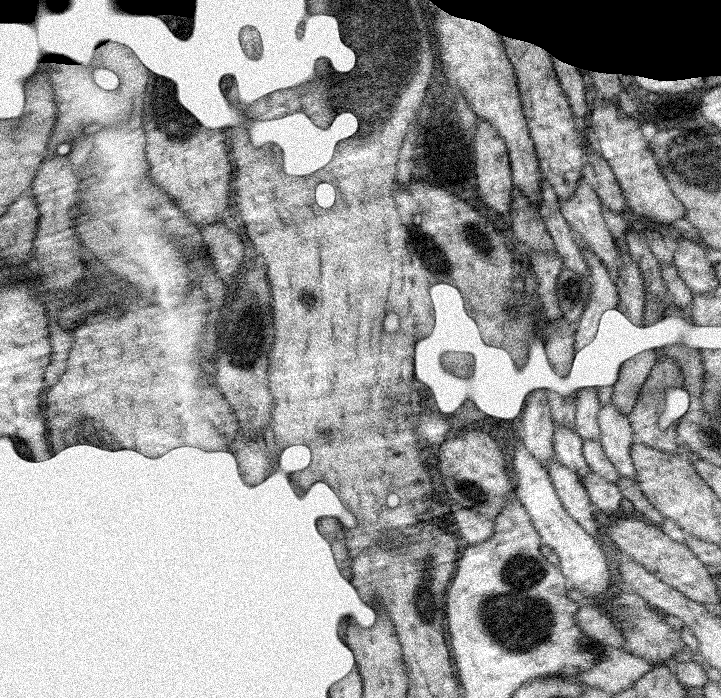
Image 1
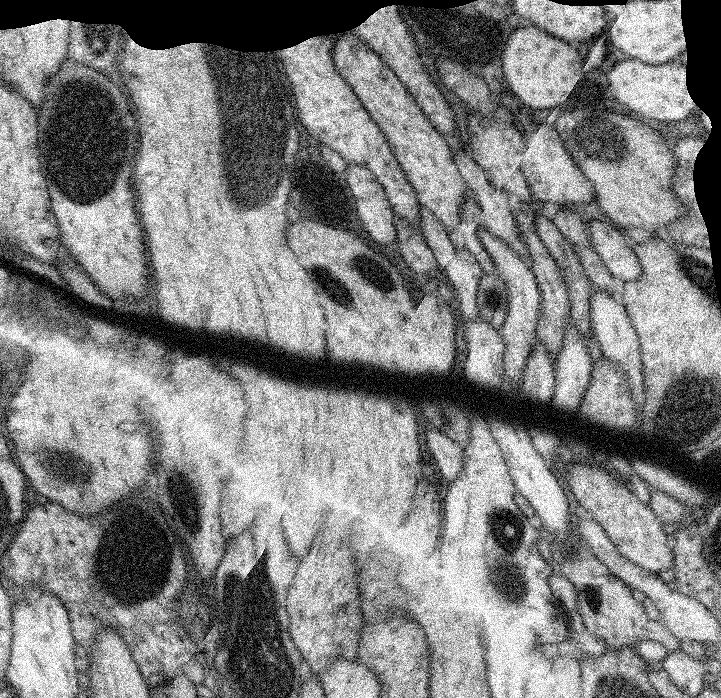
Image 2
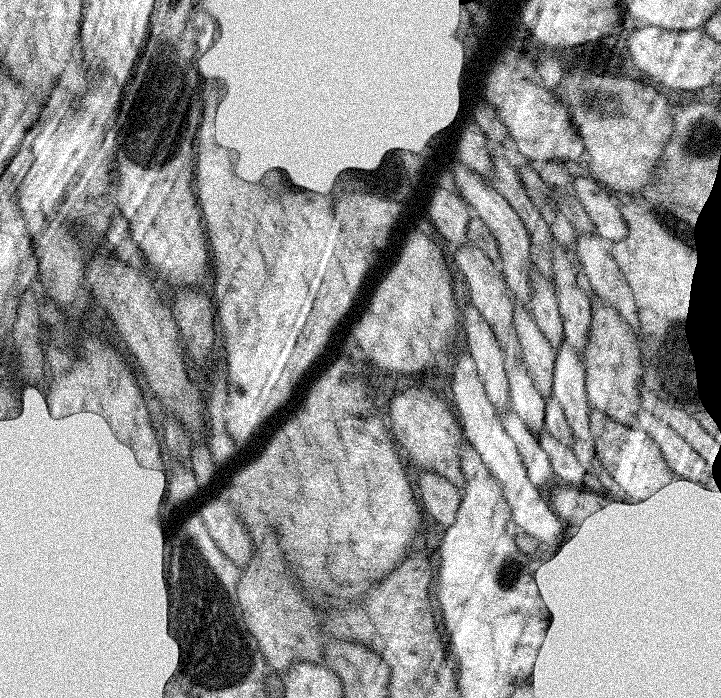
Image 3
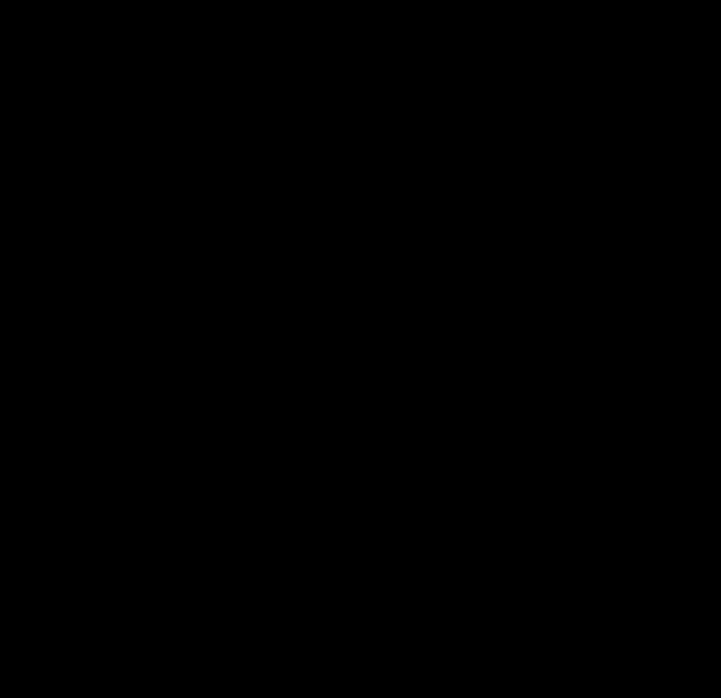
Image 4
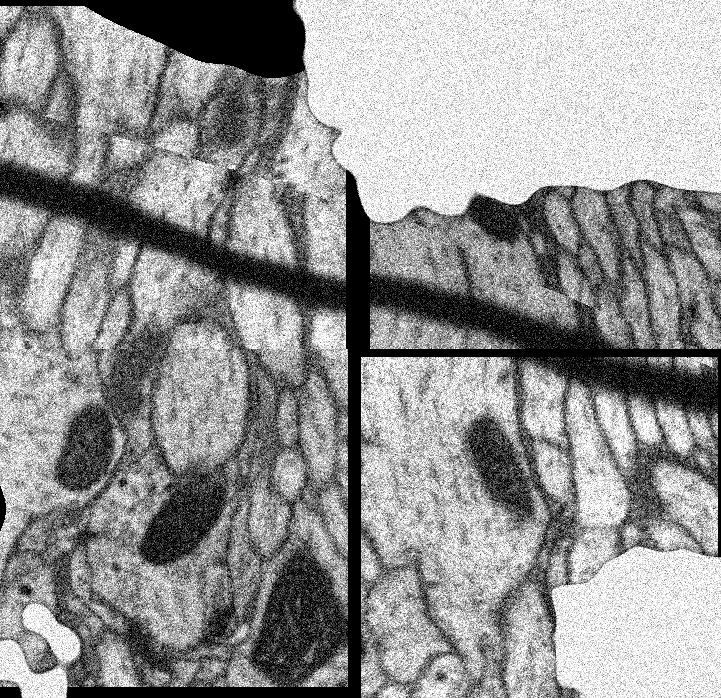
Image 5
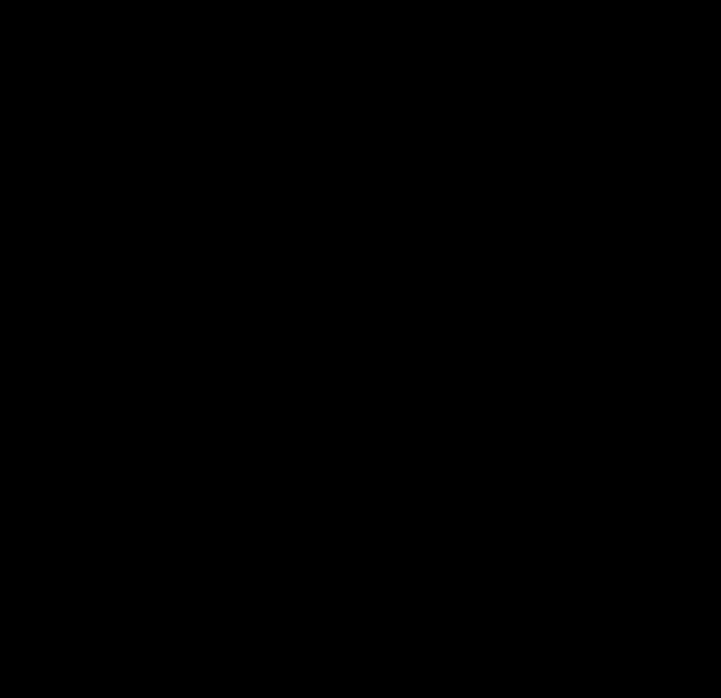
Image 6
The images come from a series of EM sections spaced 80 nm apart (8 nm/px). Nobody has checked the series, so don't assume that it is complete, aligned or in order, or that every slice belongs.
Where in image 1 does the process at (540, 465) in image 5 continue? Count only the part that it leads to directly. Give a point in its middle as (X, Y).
(476, 530)

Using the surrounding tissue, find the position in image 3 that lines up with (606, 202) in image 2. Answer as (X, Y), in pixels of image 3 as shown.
(603, 167)

